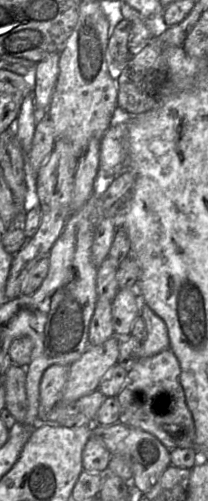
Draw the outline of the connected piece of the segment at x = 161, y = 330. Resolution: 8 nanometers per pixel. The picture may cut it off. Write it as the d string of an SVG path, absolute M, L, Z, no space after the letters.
M141 303L140 316L146 323L147 336L142 341L142 357L151 357L170 347L165 322L146 304Z

